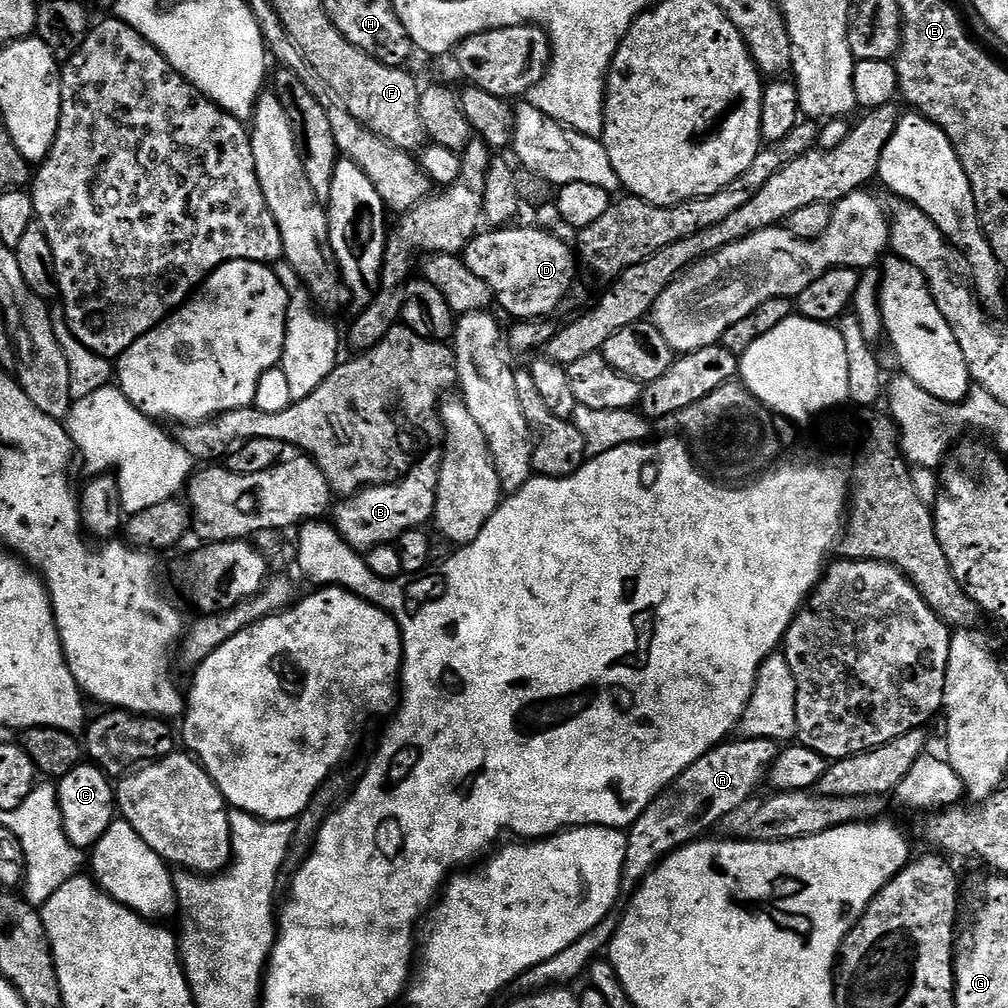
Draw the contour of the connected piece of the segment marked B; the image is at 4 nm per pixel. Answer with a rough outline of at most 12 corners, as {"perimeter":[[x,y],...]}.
{"perimeter":[[442,456],[335,505],[349,546],[393,543],[435,517]]}

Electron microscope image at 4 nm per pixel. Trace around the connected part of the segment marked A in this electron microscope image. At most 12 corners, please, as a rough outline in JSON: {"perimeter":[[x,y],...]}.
{"perimeter":[[732,738],[692,763],[627,831],[621,889],[714,828],[780,753]]}

